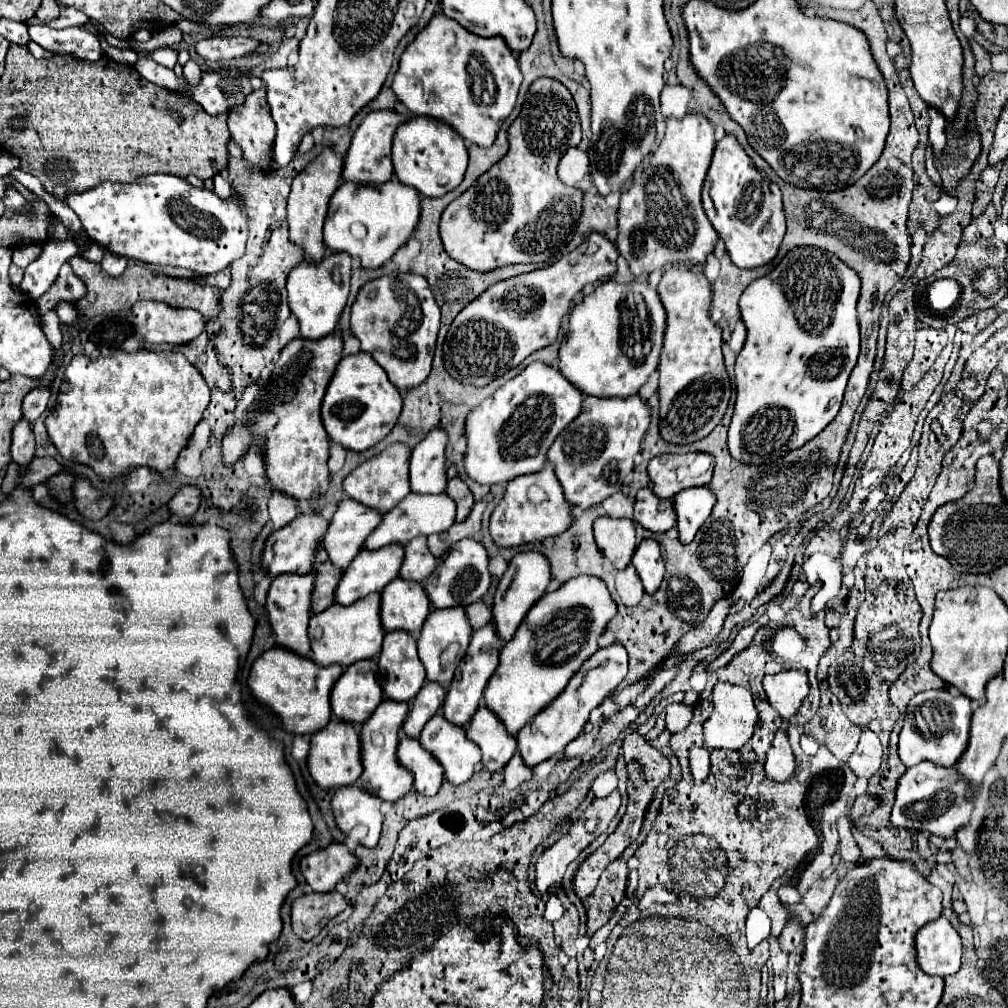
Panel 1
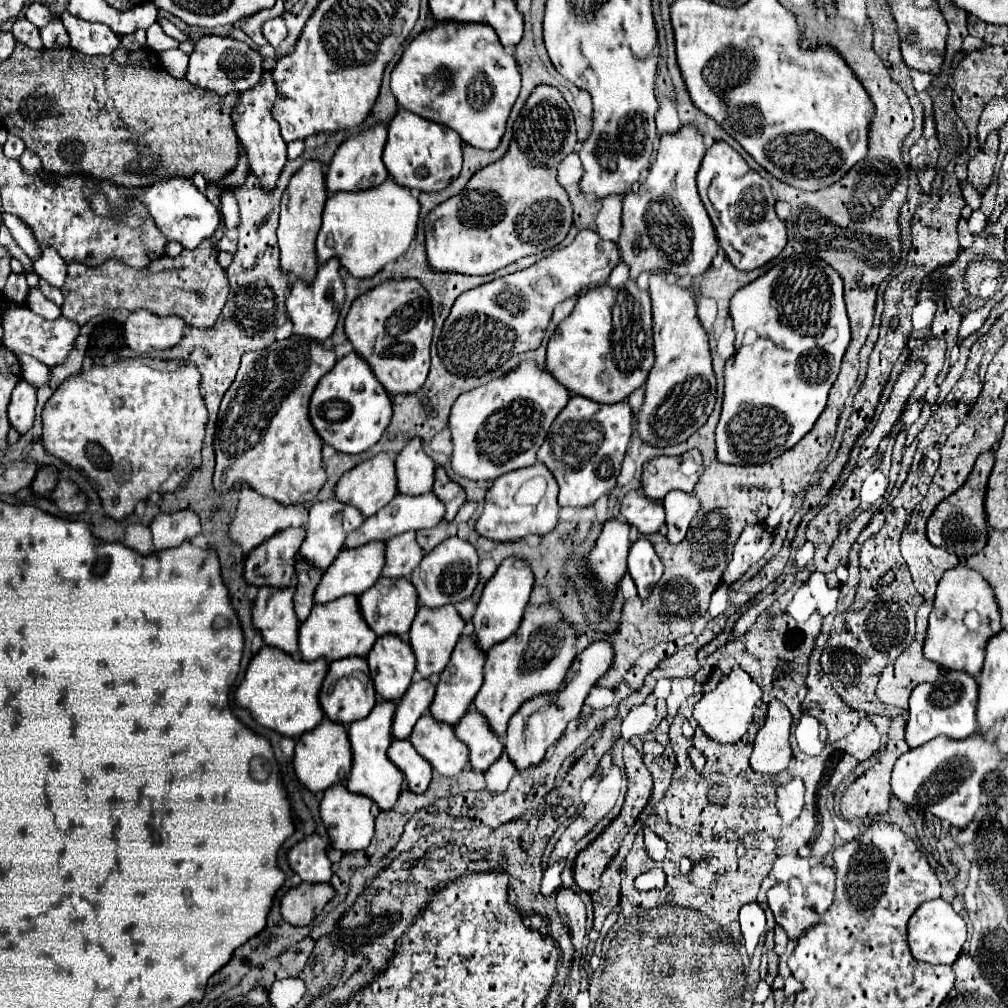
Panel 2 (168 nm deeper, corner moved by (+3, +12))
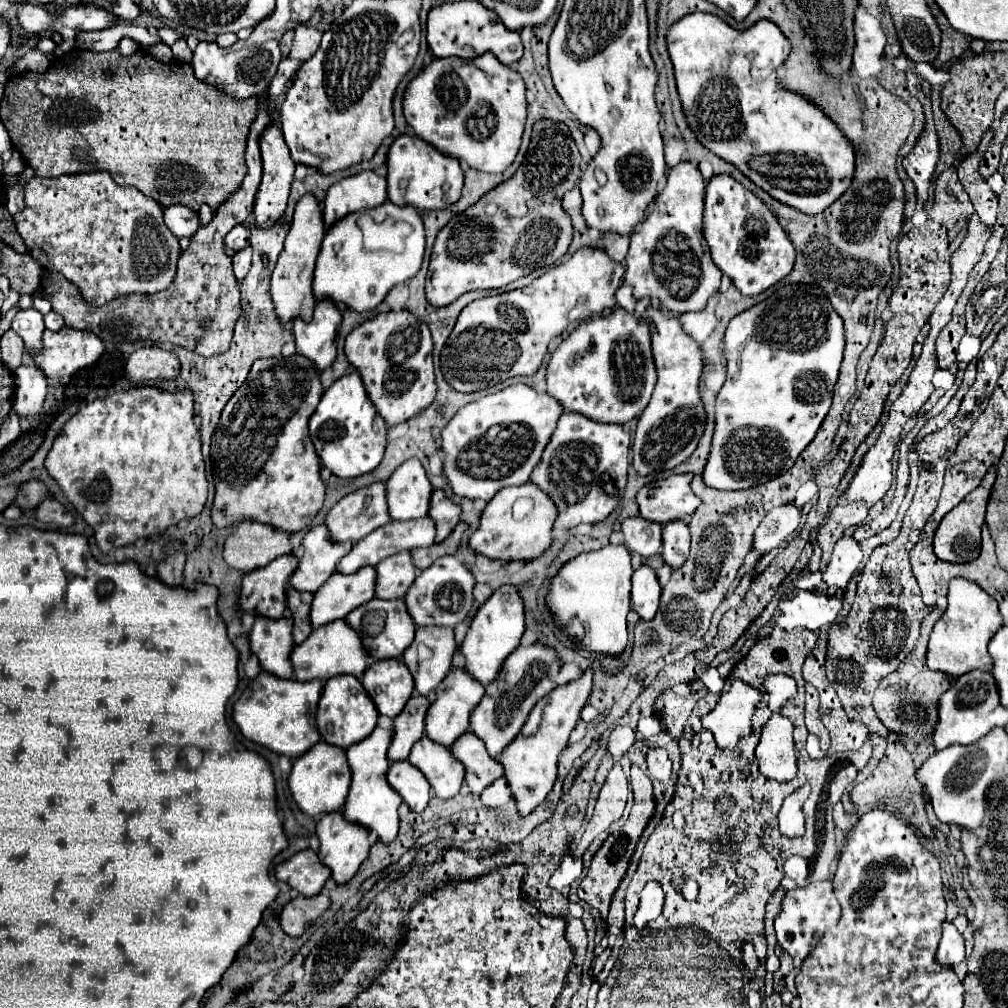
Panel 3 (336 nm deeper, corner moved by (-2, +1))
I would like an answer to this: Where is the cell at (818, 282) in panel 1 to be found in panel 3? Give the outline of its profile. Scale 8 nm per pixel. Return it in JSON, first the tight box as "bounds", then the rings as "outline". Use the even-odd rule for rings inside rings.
{"bounds":[704,283,844,491],"outline":[[[792,283],[792,285],[784,285],[780,287],[772,297],[760,301],[758,305],[750,307],[748,311],[738,313],[724,335],[724,355],[726,355],[726,383],[722,385],[718,397],[716,397],[716,429],[714,429],[714,439],[712,439],[712,451],[710,451],[710,459],[708,465],[704,469],[704,483],[708,483],[708,487],[716,487],[716,489],[726,489],[726,491],[734,491],[734,489],[748,489],[748,487],[756,487],[762,485],[778,475],[782,475],[784,471],[788,471],[796,459],[800,457],[800,453],[806,449],[806,445],[814,439],[814,435],[818,433],[830,405],[832,405],[832,393],[834,393],[834,385],[840,373],[840,363],[844,357],[844,321],[840,319],[840,315],[836,315],[832,303],[828,303],[828,295],[824,295],[820,291],[820,287],[812,287],[808,283]]]}

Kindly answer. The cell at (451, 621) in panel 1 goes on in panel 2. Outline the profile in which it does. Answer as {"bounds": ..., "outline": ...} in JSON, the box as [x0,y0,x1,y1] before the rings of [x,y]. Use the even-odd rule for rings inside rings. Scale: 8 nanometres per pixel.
{"bounds":[409,606,465,678],"outline":[[[455,606],[453,608],[419,608],[417,610],[417,616],[413,620],[413,626],[409,630],[409,646],[413,648],[413,654],[415,654],[415,670],[423,676],[423,678],[429,678],[431,674],[441,674],[443,668],[447,666],[449,658],[451,658],[451,652],[459,640],[459,634],[463,630],[465,622],[463,618],[457,614]]]}

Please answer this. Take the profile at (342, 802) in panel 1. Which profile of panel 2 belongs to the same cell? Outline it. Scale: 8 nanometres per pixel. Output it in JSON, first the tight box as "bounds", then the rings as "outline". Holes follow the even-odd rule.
{"bounds":[319,788,375,854],"outline":[[[329,788],[323,794],[319,812],[329,834],[329,846],[333,850],[349,854],[369,846],[375,832],[375,818],[371,816],[371,800],[363,800],[363,796],[351,796],[351,792],[347,792],[345,788]]]}

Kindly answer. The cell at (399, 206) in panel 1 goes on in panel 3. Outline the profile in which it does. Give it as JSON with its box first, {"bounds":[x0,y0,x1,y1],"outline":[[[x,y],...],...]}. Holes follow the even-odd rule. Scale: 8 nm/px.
{"bounds":[314,203,424,311],"outline":[[[382,203],[376,209],[370,209],[368,215],[378,221],[378,219],[394,219],[394,221],[406,221],[412,227],[412,233],[404,239],[403,247],[399,252],[386,251],[364,251],[362,247],[362,231],[358,227],[358,219],[364,215],[364,211],[356,211],[356,215],[348,215],[348,219],[340,219],[340,223],[334,223],[322,241],[322,249],[318,253],[316,269],[314,269],[314,295],[318,299],[332,299],[334,303],[344,303],[354,311],[368,311],[374,309],[386,293],[398,285],[408,281],[410,277],[416,275],[416,271],[422,265],[424,257],[424,225],[422,217],[414,207],[396,207],[396,203]]]}

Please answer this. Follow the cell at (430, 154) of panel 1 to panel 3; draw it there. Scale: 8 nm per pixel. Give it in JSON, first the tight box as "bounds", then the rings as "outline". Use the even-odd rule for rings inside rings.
{"bounds":[388,135,464,211],"outline":[[[400,135],[390,151],[388,151],[388,199],[396,205],[412,205],[420,211],[428,211],[428,209],[446,209],[448,205],[456,203],[460,199],[460,191],[462,191],[462,183],[464,183],[464,171],[460,169],[460,161],[452,159],[448,155],[440,155],[440,151],[436,151],[436,147],[428,147],[428,143],[424,143],[424,139],[416,137],[416,135]]]}

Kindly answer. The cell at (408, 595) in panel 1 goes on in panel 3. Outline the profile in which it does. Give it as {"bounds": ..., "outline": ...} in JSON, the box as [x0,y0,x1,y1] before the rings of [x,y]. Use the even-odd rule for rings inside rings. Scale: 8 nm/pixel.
{"bounds":[346,599,416,659],"outline":[[[372,599],[366,605],[356,607],[356,611],[346,615],[346,621],[360,633],[364,647],[372,659],[398,659],[406,651],[406,647],[414,641],[416,625],[404,607],[404,599]]]}

